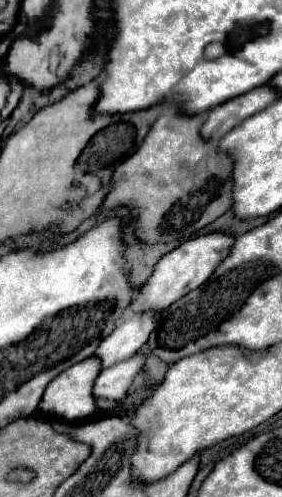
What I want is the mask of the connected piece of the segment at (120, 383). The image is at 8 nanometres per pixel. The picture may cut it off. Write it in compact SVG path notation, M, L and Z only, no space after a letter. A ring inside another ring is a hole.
M135 355L133 359L127 359L109 369L103 369L93 383L93 397L121 401L129 391L133 377L141 371L143 361L145 361L145 355Z

